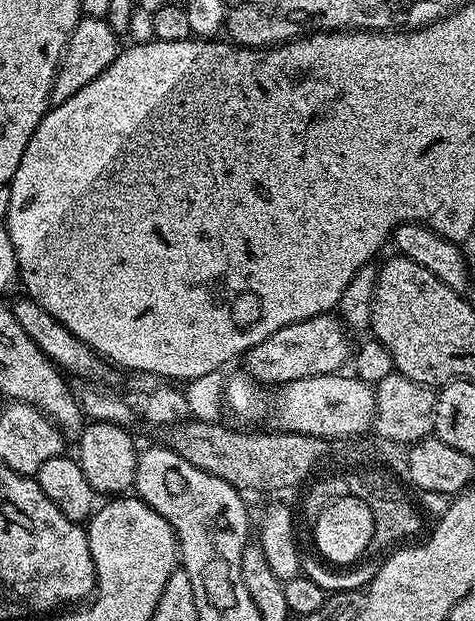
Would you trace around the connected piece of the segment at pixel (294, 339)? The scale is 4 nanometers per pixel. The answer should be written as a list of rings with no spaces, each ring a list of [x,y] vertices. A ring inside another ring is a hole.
[[[321,313],[312,319],[304,319],[292,323],[288,327],[280,327],[264,343],[256,343],[244,355],[245,372],[256,381],[275,385],[305,377],[328,375],[339,372],[342,364],[349,362],[352,357],[352,341],[348,330],[337,316],[330,313]],[[347,337],[347,338],[346,338]]]

